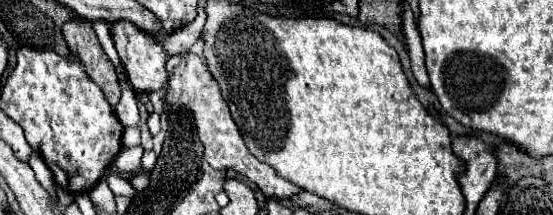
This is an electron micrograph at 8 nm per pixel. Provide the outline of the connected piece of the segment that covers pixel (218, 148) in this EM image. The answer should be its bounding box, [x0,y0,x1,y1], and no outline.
[166,52,301,198]

